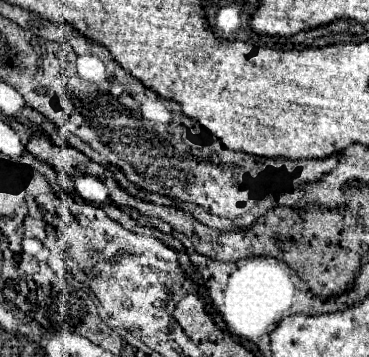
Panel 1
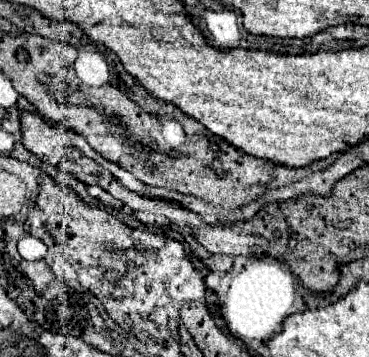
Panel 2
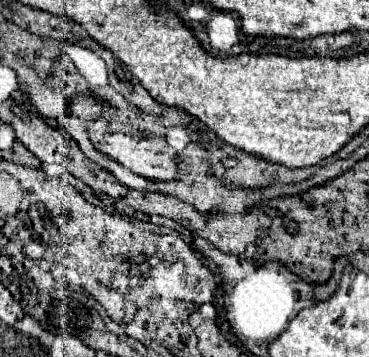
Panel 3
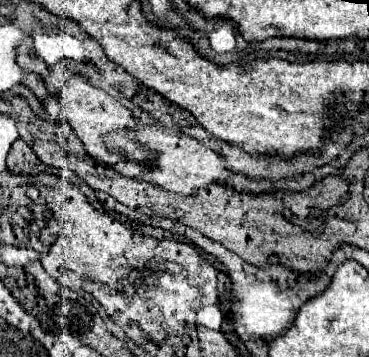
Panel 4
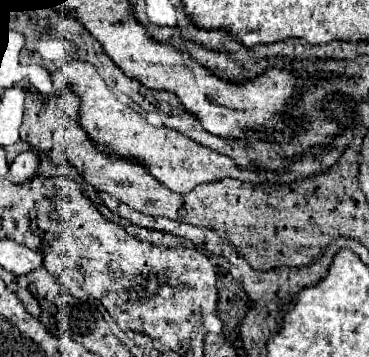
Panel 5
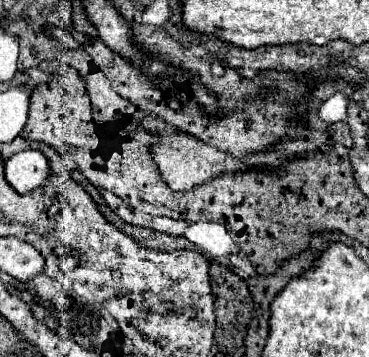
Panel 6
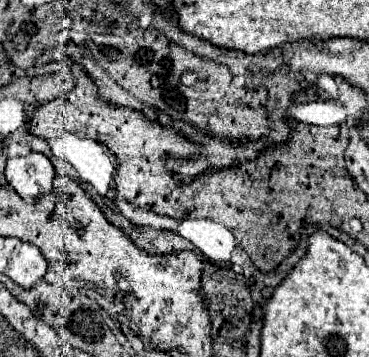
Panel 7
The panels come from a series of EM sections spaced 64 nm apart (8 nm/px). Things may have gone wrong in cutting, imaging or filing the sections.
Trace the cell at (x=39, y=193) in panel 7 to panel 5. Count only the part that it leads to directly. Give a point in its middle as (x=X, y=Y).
(x=26, y=168)

